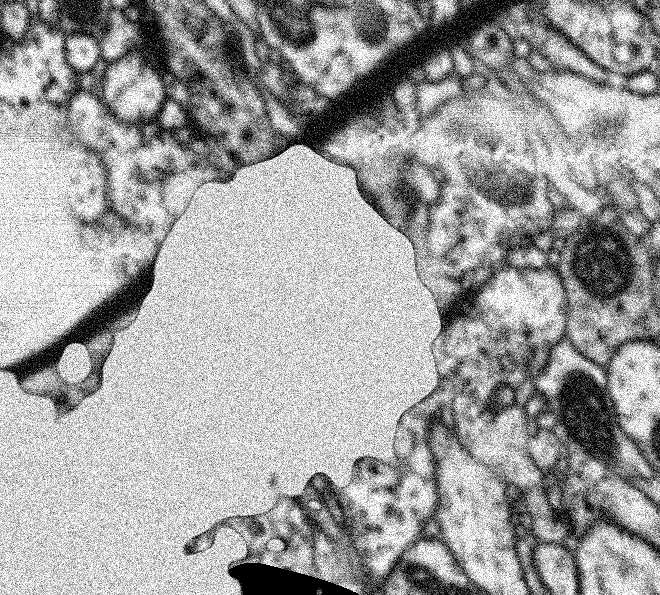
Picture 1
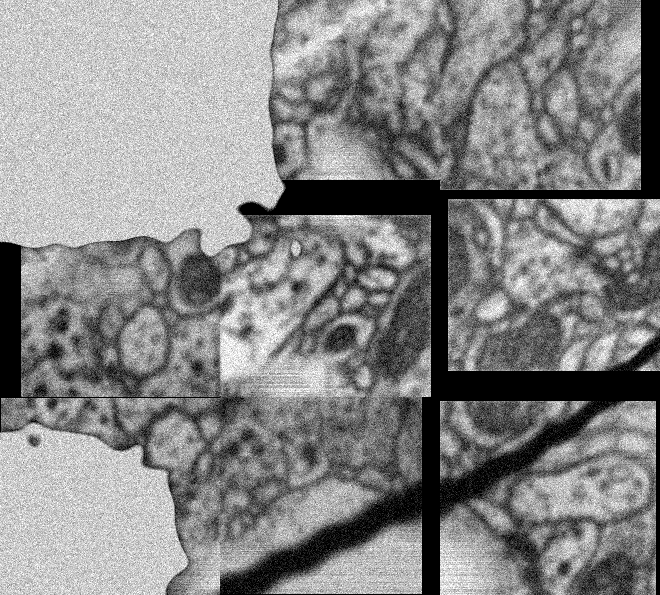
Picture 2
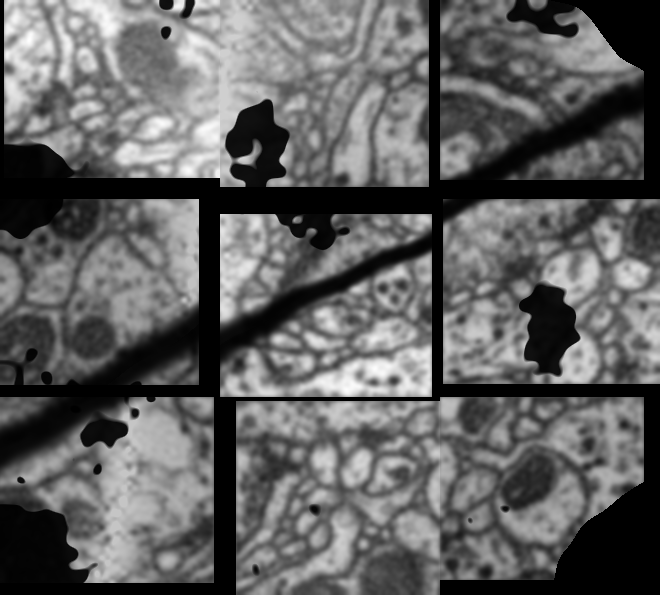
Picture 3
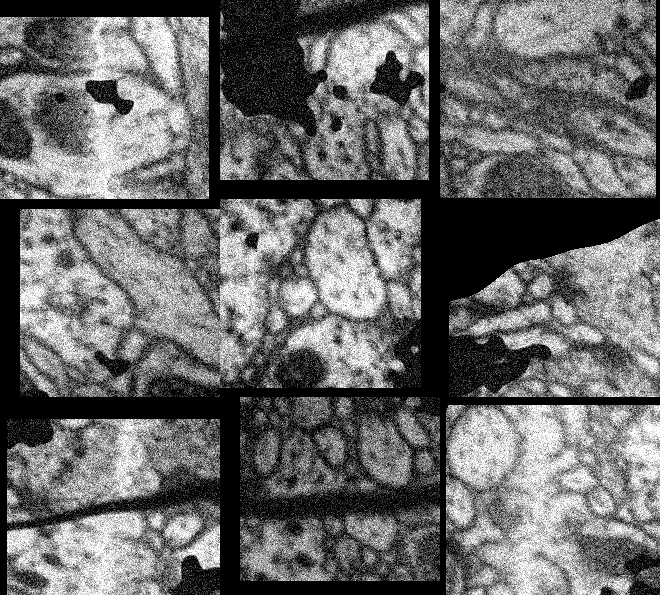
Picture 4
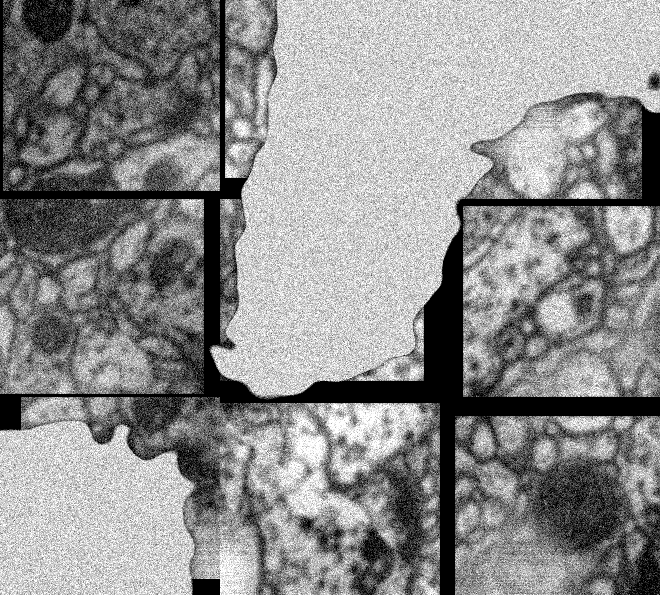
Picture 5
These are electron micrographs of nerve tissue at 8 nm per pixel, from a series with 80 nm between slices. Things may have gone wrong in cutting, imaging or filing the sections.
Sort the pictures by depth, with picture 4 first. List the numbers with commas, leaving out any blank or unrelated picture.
4, 2, 1, 3, 5

